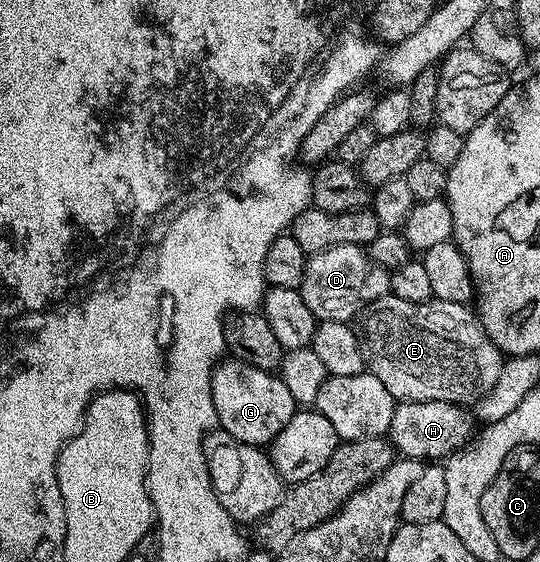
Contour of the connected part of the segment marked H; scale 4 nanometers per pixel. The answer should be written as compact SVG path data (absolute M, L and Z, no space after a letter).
M446 401L397 402L394 417L390 417L387 438L403 458L421 461L444 461L448 456L473 442L474 415L458 403Z

